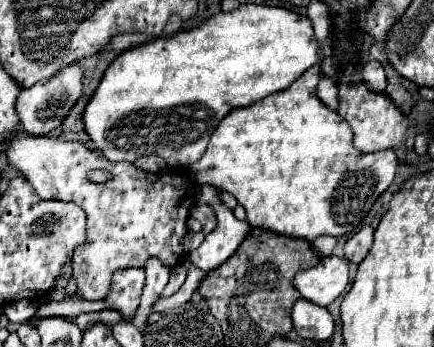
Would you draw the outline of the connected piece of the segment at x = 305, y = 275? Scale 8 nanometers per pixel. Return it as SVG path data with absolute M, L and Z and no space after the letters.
M329 255L319 261L319 265L299 271L295 275L295 289L303 299L327 307L333 303L349 283L349 263L343 257Z

